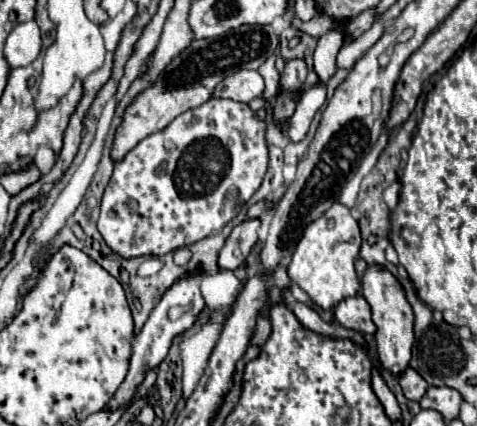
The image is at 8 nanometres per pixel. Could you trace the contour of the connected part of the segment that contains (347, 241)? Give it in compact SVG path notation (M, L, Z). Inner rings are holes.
M340 201L316 221L306 225L288 265L288 275L294 283L298 283L310 299L320 305L322 309L336 307L342 299L354 297L358 293L358 277L354 271L354 263L360 251L360 227L358 221L352 217L350 209Z

